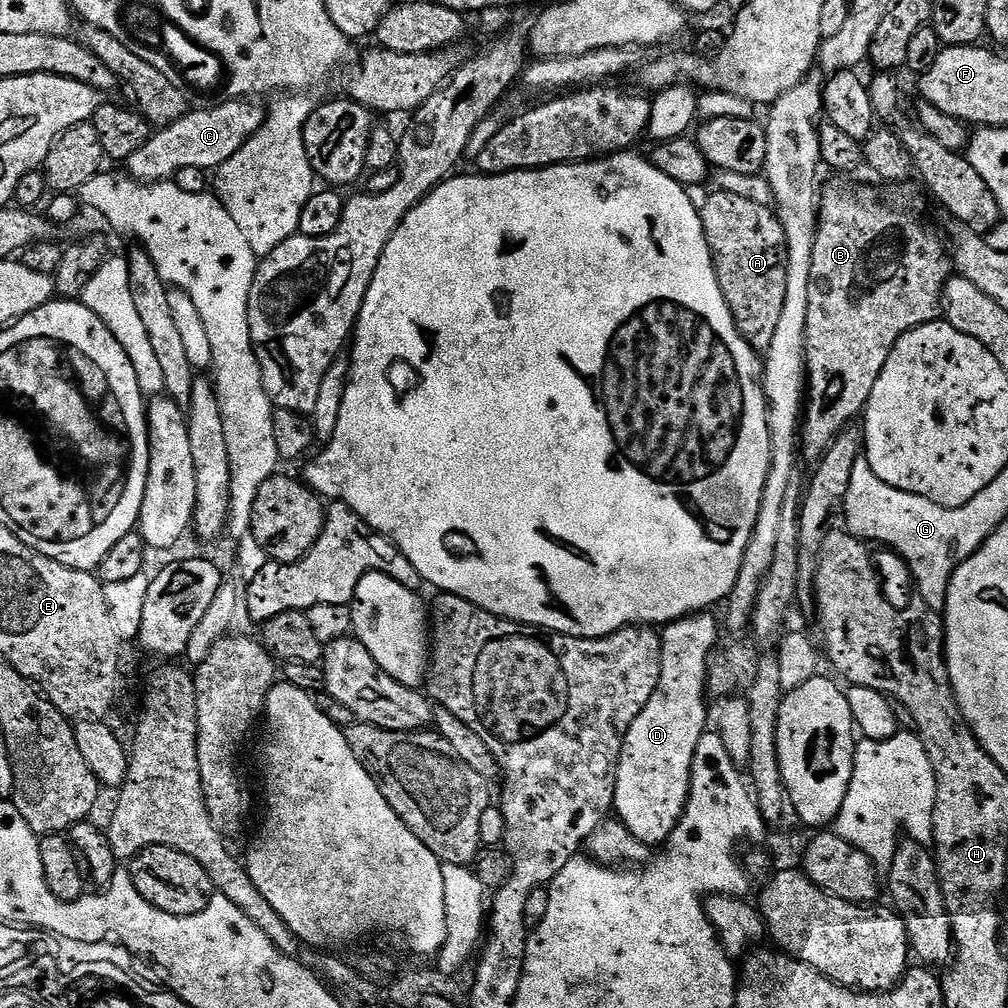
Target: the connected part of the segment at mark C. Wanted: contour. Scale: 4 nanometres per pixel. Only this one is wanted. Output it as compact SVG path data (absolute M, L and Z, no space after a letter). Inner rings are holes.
M237 98L213 103L212 108L189 110L182 119L173 124L163 125L153 131L152 137L142 146L142 150L134 150L132 157L126 161L131 179L137 182L168 182L175 177L178 170L186 170L186 166L194 166L205 170L215 170L226 163L256 131L266 119L266 108L255 104L252 98Z

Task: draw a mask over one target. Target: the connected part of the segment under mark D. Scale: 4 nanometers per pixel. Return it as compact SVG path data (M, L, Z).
M705 610L663 625L660 632L662 670L658 678L658 686L654 694L650 694L650 702L646 702L642 714L634 718L622 746L620 765L616 775L614 812L620 823L625 824L636 838L649 846L660 843L663 845L671 840L672 832L683 818L684 808L688 805L694 750L698 750L698 742L709 727L708 704L704 701L704 696L706 697L710 657L717 651L716 639L720 636L721 628L718 620L718 625L716 625L712 614L711 611Z

